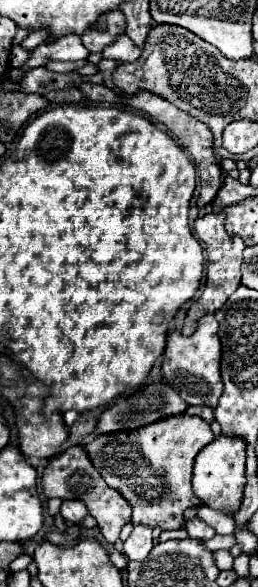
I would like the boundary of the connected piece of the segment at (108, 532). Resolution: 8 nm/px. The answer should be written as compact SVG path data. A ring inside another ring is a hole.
M71 446L63 454L53 458L47 464L41 482L43 482L43 492L45 492L47 498L61 498L61 500L75 498L75 500L85 502L89 514L93 518L97 518L97 526L101 530L101 536L109 544L115 543L115 540L119 538L123 524L127 524L131 520L131 504L115 488L105 484L101 474L91 464L85 448L81 448L81 446Z

